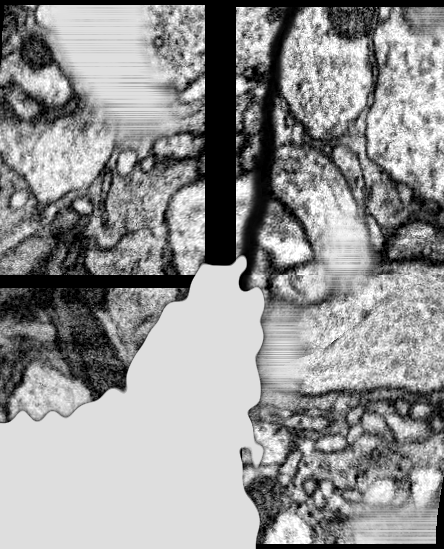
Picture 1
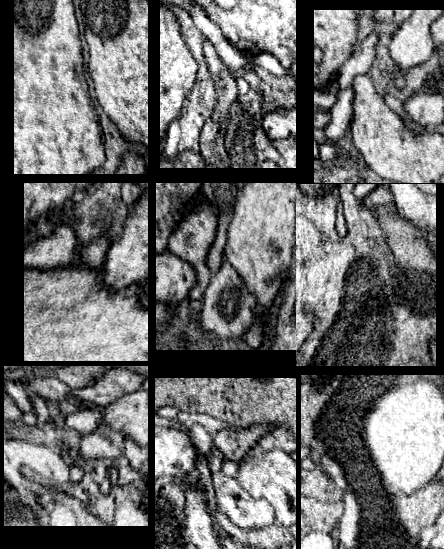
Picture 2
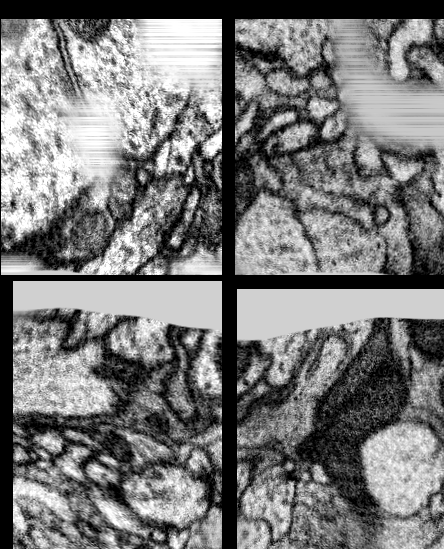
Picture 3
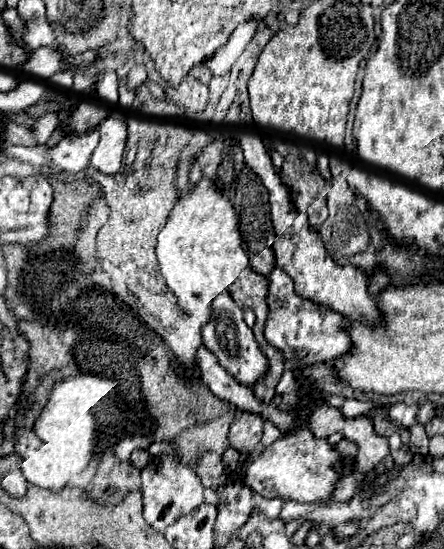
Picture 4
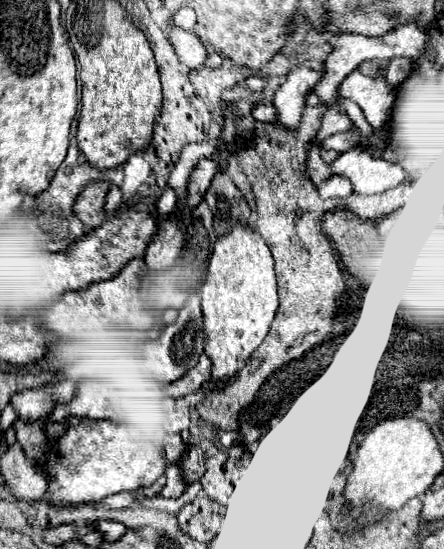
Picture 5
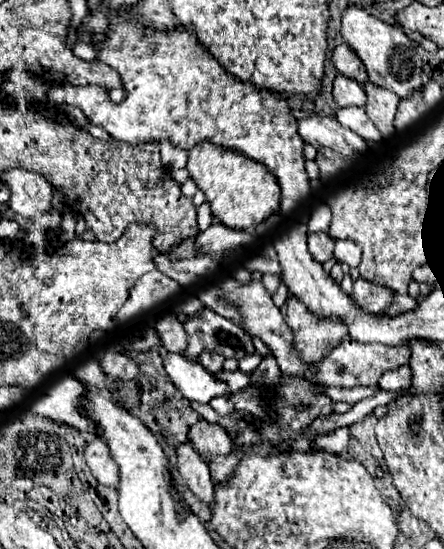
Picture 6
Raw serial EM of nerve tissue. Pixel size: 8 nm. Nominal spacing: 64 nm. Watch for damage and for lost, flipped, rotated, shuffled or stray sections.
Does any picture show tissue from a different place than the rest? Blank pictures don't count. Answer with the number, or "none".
6

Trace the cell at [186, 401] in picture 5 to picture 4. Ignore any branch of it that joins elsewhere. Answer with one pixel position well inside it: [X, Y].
[246, 430]

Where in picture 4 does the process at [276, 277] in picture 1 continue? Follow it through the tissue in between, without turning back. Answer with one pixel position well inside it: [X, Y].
[305, 334]

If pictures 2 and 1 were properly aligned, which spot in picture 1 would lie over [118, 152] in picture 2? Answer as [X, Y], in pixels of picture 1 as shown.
[353, 156]

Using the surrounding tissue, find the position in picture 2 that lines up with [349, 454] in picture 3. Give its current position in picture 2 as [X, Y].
[347, 437]

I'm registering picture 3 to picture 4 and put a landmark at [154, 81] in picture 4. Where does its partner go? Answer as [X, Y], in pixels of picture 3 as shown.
[316, 71]

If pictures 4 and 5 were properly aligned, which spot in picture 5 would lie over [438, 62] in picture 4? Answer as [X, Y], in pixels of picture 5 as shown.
[9, 49]

